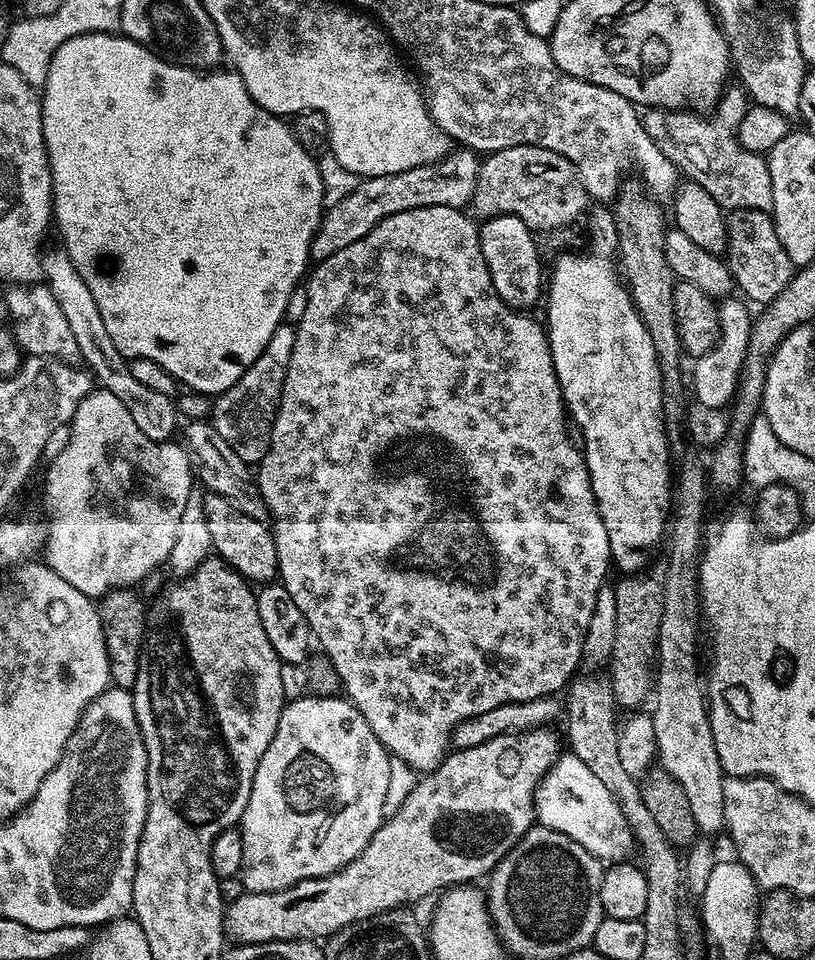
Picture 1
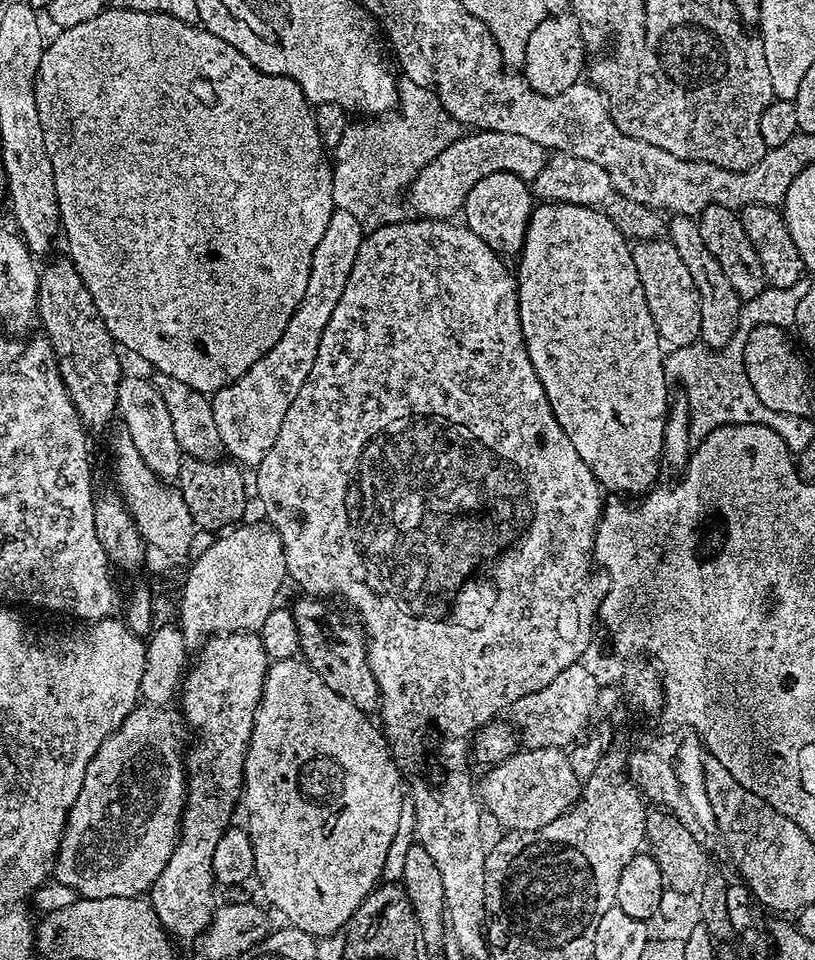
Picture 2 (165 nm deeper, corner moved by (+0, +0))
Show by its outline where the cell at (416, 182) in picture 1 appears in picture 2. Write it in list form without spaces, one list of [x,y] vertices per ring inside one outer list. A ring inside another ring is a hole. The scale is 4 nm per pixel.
[[[473,131],[471,134],[464,134],[459,138],[453,139],[449,145],[445,147],[443,152],[438,154],[418,175],[413,178],[410,187],[412,193],[412,216],[416,218],[427,218],[430,220],[447,220],[455,217],[463,209],[466,198],[474,186],[478,186],[480,182],[486,178],[490,178],[492,174],[512,174],[518,179],[525,182],[531,182],[538,178],[538,174],[542,174],[546,163],[546,150],[542,146],[538,146],[538,142],[530,142],[528,138],[522,138],[516,134],[502,134],[501,132],[481,132]]]

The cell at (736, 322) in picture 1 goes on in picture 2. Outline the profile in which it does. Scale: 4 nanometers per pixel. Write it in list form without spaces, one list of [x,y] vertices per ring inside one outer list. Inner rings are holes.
[[[673,215],[668,222],[667,235],[669,241],[678,250],[678,256],[690,272],[694,284],[698,286],[700,309],[702,310],[702,330],[700,340],[710,350],[721,350],[729,344],[734,332],[738,328],[739,316],[742,308],[740,296],[726,281],[717,259],[706,249],[702,239],[699,223],[688,216]]]

